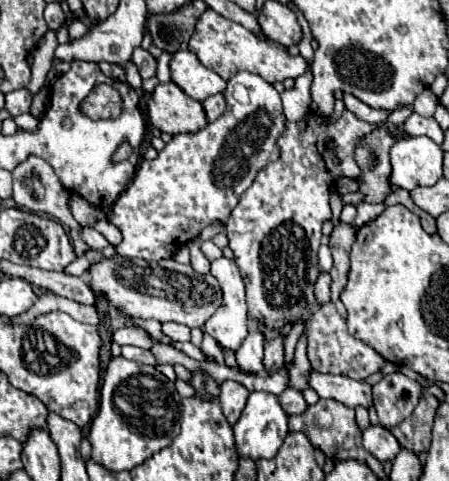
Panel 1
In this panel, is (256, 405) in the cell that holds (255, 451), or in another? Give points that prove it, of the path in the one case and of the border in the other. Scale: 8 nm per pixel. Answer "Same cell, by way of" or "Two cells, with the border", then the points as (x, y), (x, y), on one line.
Same cell, by way of (256, 428)

